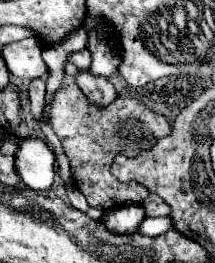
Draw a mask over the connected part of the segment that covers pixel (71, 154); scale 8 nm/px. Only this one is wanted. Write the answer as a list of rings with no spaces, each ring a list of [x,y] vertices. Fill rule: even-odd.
[[[73,77],[63,79],[63,87],[53,97],[53,107],[49,121],[61,139],[65,155],[71,161],[71,175],[77,189],[87,197],[91,207],[109,211],[125,203],[141,203],[149,191],[145,185],[129,181],[121,183],[111,175],[113,159],[123,153],[127,157],[137,157],[153,147],[161,137],[169,135],[171,125],[159,113],[143,107],[133,97],[117,97],[111,105],[99,107],[85,99],[83,91],[77,87]]]

